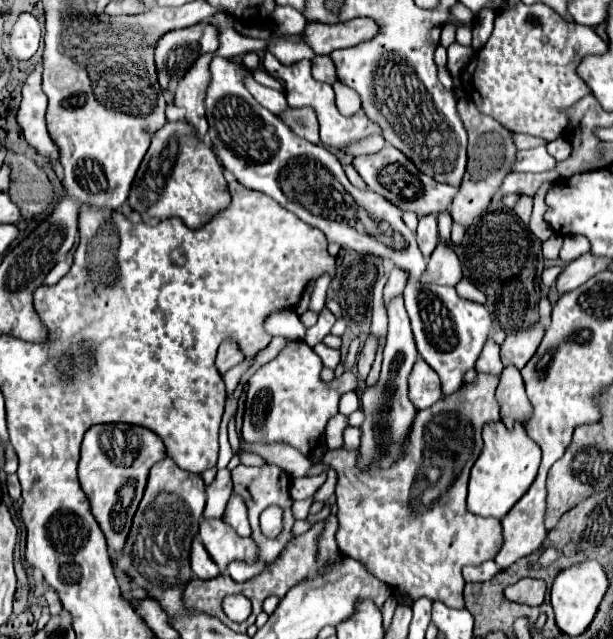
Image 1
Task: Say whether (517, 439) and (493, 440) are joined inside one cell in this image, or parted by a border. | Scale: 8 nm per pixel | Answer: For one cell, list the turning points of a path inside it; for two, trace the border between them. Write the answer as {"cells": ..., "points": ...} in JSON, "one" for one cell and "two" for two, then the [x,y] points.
{"cells":"one","points":[[505,441]]}

